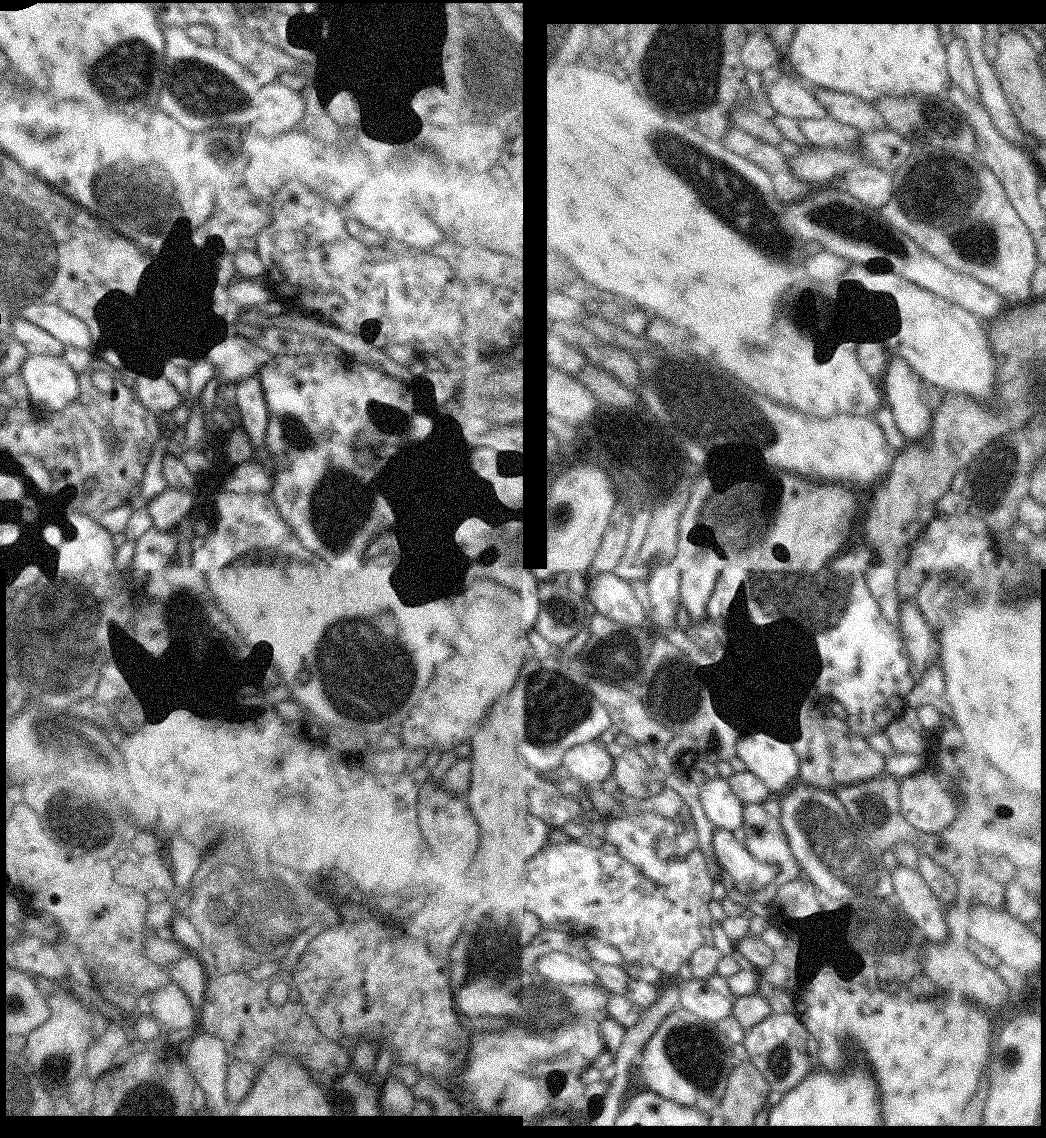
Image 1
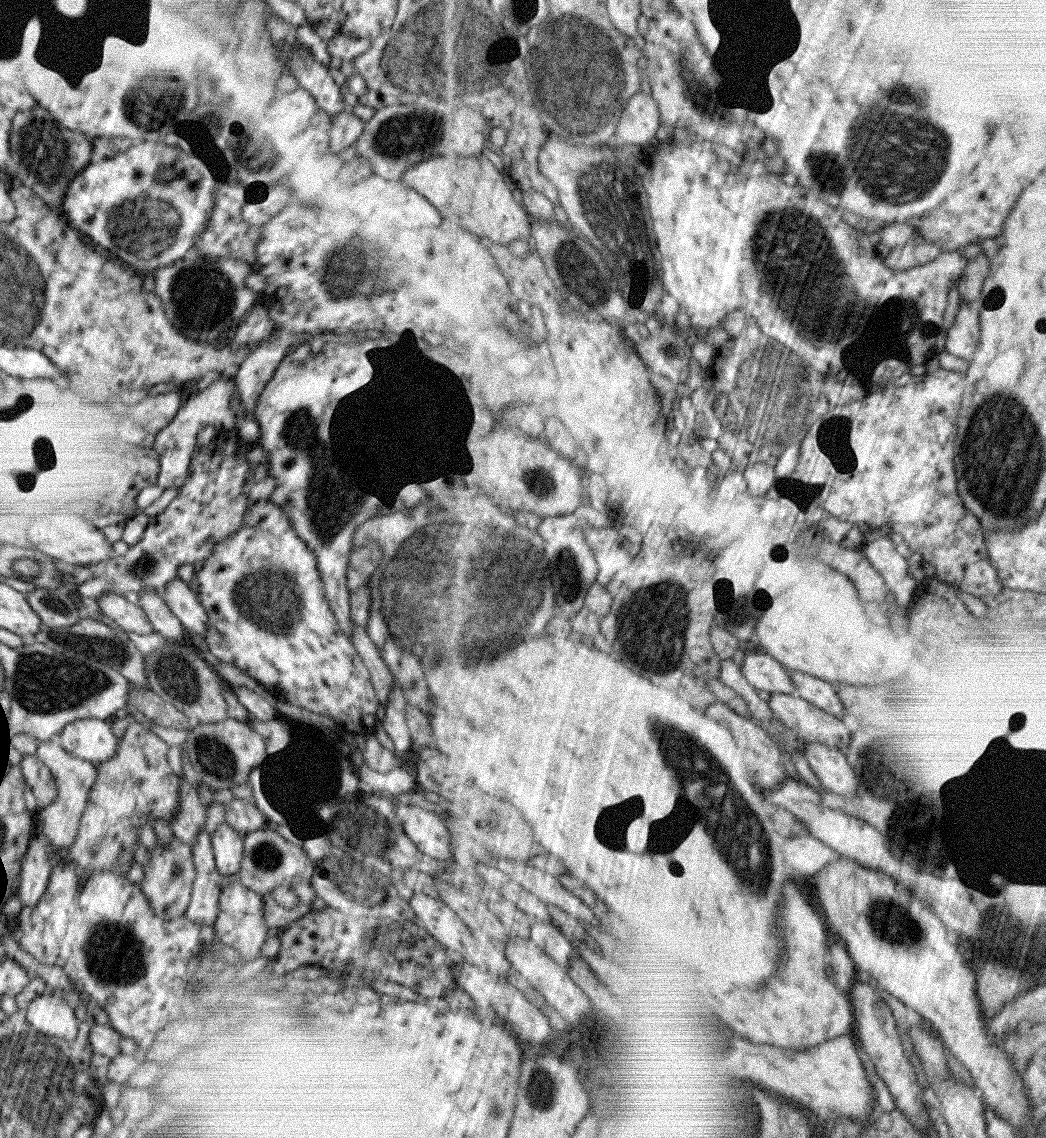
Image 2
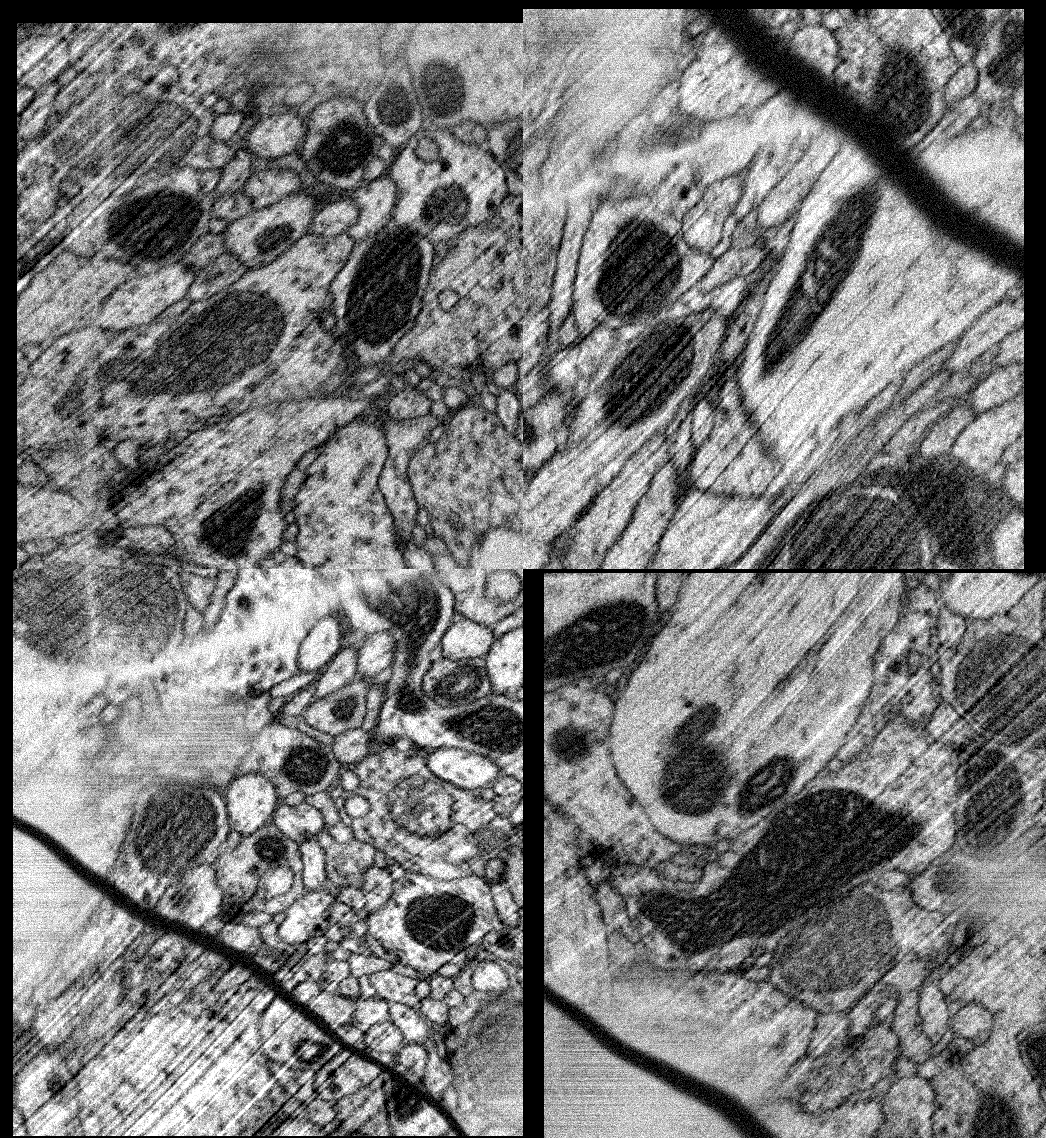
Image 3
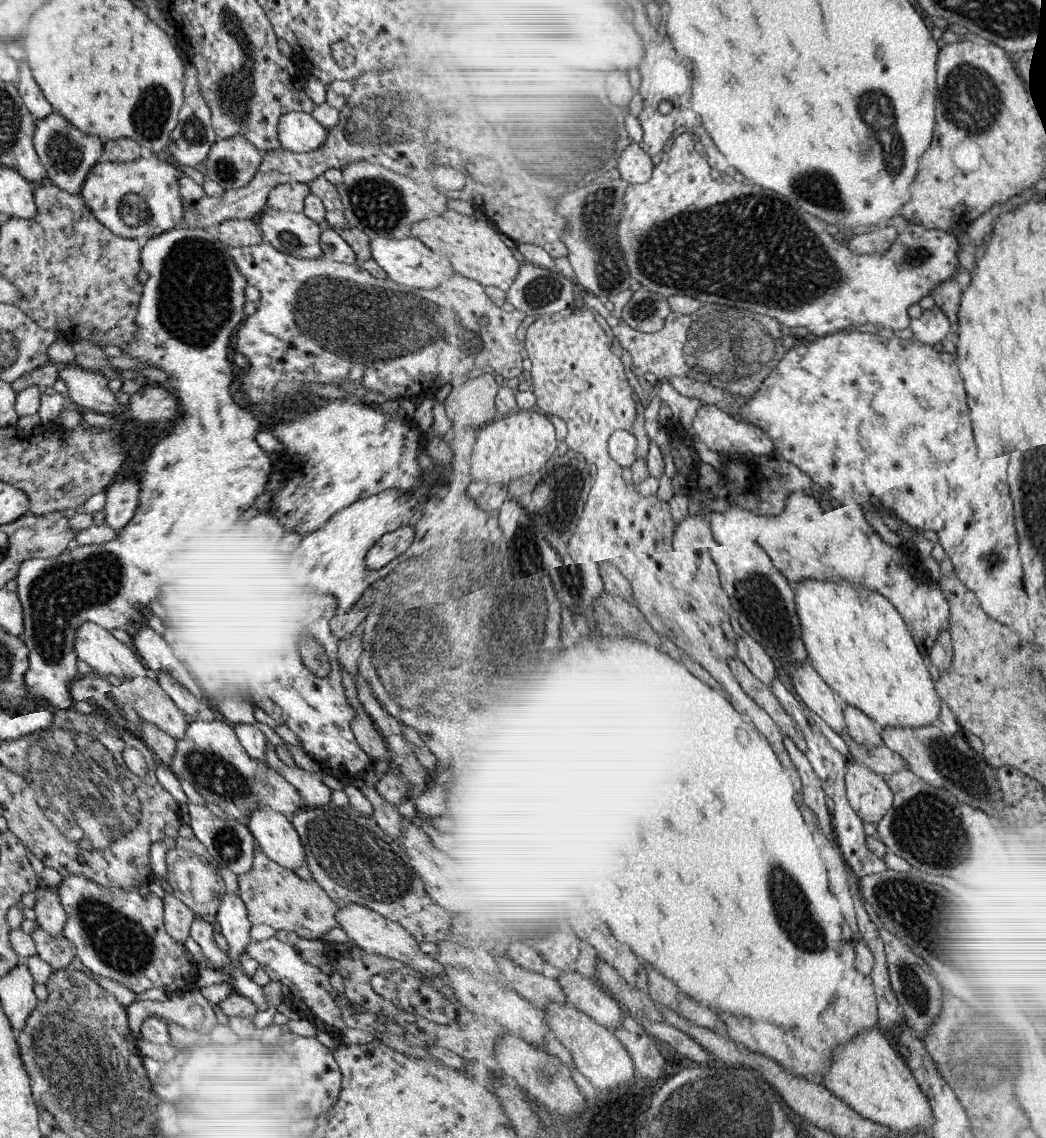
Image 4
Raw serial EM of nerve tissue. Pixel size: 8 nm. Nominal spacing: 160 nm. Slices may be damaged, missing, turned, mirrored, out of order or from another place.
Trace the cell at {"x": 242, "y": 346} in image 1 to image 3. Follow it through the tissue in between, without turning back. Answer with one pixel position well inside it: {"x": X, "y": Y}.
{"x": 405, "y": 440}

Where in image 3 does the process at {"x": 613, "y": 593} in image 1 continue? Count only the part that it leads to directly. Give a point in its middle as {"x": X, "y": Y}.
{"x": 377, "y": 653}

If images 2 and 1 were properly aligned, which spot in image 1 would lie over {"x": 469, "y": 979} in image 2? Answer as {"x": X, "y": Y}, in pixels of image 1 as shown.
{"x": 944, "y": 980}

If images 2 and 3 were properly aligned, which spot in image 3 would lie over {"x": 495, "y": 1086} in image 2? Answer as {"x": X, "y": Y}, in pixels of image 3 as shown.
{"x": 100, "y": 1080}

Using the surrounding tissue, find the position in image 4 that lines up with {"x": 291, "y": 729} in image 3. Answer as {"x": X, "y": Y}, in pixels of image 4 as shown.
{"x": 208, "y": 724}

